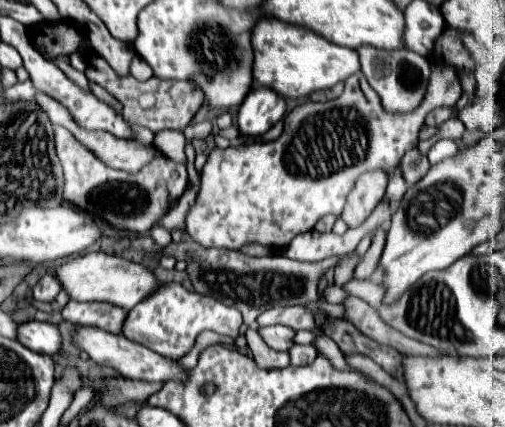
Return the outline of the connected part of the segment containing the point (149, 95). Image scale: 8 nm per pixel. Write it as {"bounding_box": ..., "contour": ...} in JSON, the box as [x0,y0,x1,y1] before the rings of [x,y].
{"bounding_box":[82,48,204,132],"contour":[[[86,48],[86,52],[82,54],[84,62],[86,62],[86,78],[98,86],[102,86],[106,92],[110,92],[114,98],[118,98],[124,106],[122,116],[136,126],[144,126],[152,132],[160,132],[160,130],[184,130],[190,120],[194,118],[194,114],[200,110],[200,106],[204,104],[204,94],[200,94],[198,86],[192,86],[192,82],[184,80],[184,82],[168,82],[162,78],[152,78],[148,82],[140,82],[136,78],[128,76],[118,76],[108,62],[96,54],[92,48]]]}

